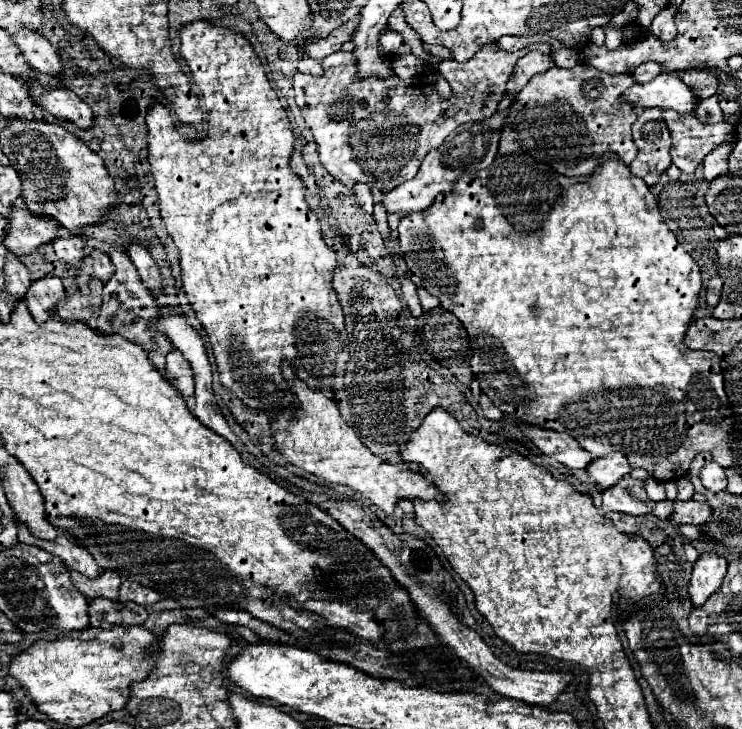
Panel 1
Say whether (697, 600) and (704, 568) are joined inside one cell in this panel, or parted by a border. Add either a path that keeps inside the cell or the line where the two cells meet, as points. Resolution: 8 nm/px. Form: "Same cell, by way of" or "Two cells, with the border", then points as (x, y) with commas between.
Same cell, by way of (696, 584)

